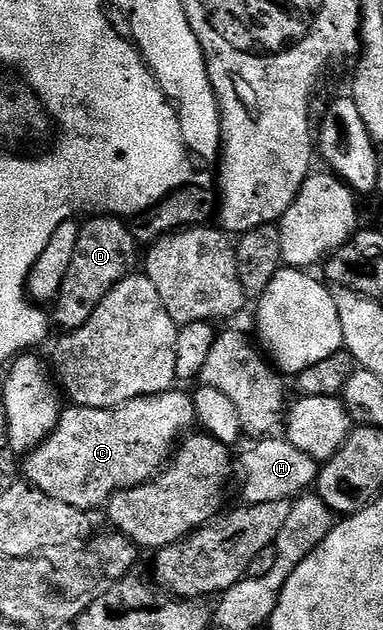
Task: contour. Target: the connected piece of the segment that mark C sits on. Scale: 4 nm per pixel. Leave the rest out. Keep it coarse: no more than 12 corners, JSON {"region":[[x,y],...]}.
{"region":[[172,389],[68,406],[26,482],[91,513],[155,478],[197,423]]}

